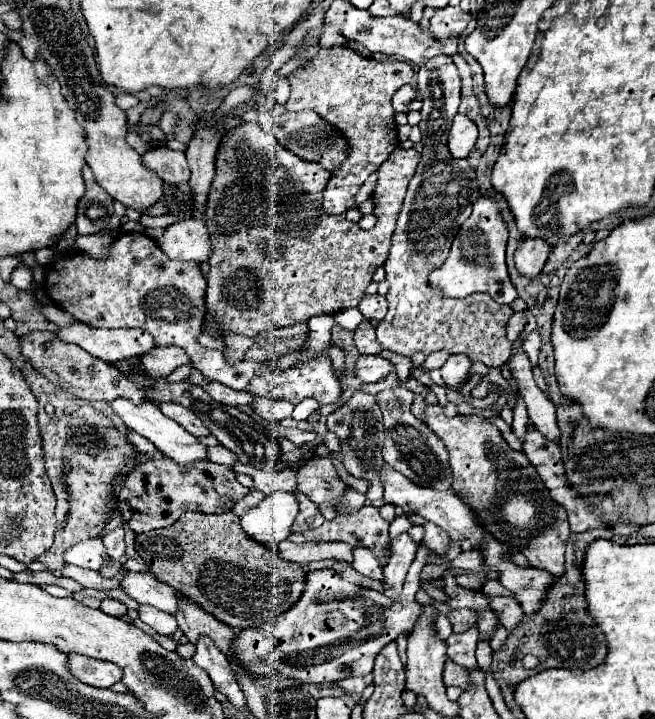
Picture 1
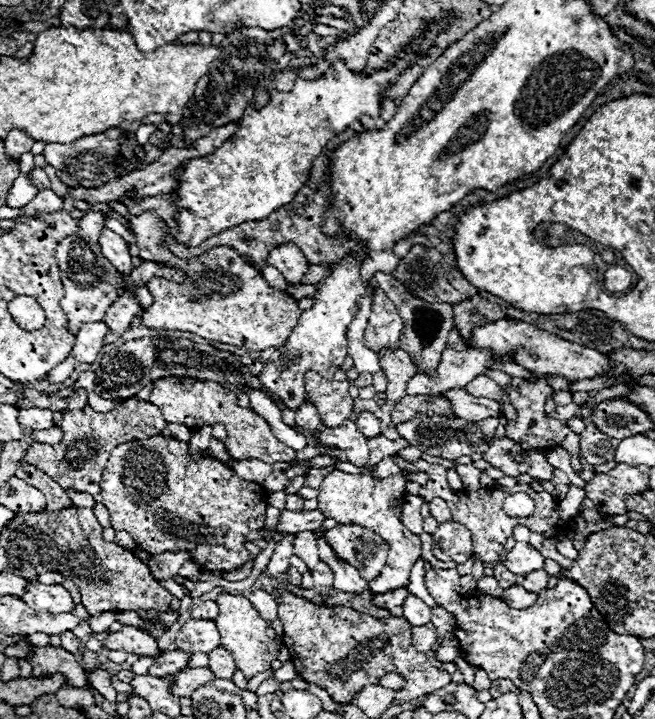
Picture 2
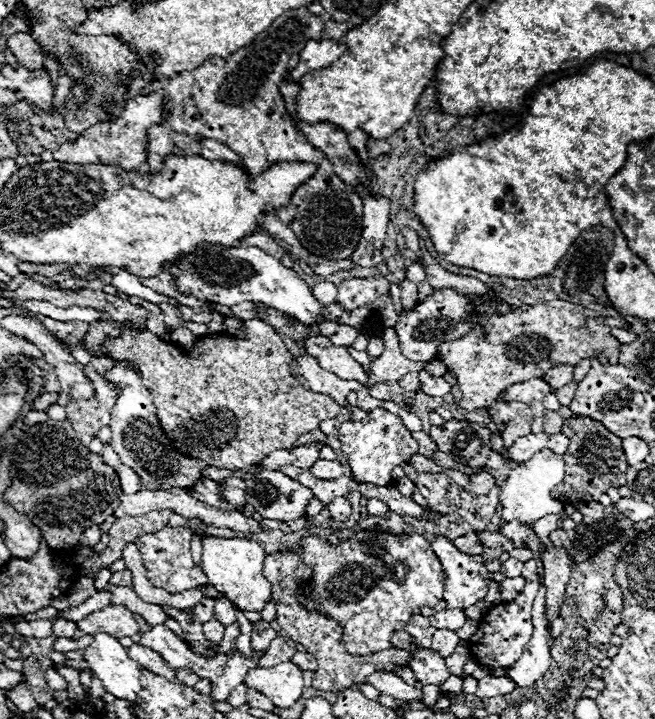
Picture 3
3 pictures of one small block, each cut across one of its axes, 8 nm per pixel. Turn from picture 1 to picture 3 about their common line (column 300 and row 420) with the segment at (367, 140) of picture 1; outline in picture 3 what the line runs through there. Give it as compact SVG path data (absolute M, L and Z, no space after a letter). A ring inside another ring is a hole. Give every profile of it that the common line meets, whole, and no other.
M102 356L102 358L90 358L88 366L84 368L86 378L94 386L94 398L90 400L74 400L70 398L64 406L66 418L72 424L72 428L78 434L78 440L88 448L92 438L102 426L108 426L110 422L110 410L118 398L118 390L114 384L110 384L104 374L116 364L114 358Z

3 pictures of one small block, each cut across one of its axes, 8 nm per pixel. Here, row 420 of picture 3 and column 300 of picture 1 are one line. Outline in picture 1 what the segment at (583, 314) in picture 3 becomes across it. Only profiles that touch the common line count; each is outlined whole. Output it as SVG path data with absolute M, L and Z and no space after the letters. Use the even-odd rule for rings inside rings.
M300 492L296 496L298 496L298 502L300 502L300 512L298 512L298 516L296 516L294 524L292 524L292 532L306 532L306 530L322 526L324 516L320 514L318 506Z

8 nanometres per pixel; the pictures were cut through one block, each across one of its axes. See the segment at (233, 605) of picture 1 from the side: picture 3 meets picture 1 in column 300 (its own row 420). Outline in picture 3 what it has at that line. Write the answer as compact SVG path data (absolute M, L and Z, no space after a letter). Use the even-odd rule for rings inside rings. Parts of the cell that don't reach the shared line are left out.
M572 416L564 420L562 432L572 440L568 452L564 454L566 464L566 476L564 482L554 488L554 498L562 502L598 502L602 494L608 492L608 488L620 488L626 484L626 470L628 462L620 446L620 438L612 436L602 424L596 424L596 420L586 420Z

